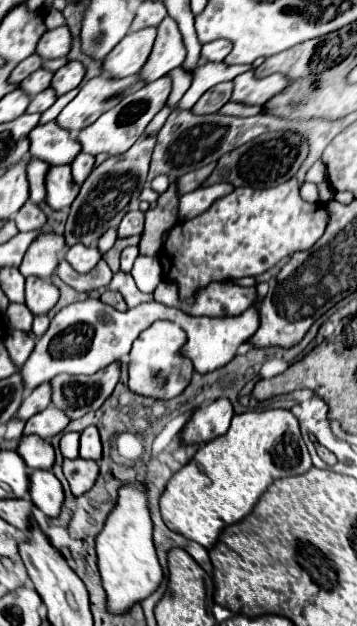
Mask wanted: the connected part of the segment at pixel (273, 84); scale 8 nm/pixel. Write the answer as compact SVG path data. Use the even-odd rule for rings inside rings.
M250 70L246 74L236 76L233 82L232 101L263 106L288 84L288 78L284 78L282 74L270 74L266 78L256 78L254 72Z

